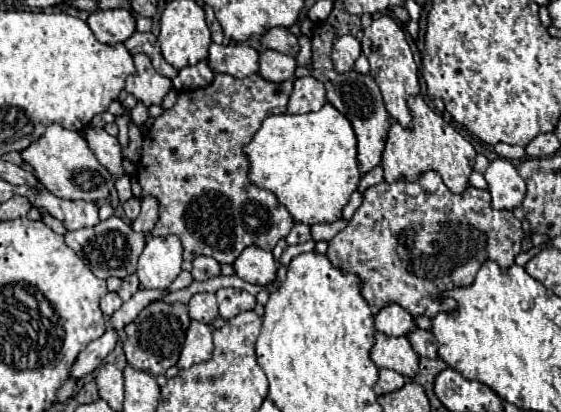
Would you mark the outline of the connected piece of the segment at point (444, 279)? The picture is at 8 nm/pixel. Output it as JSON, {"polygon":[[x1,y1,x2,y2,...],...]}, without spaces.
{"polygon":[[426,171,416,181,382,181,374,187,368,187,364,191,362,205,348,221,346,229,328,241,326,255,336,267,348,273,356,273,362,279,362,289,368,291,366,301,372,309,372,315,378,315,386,305,396,303,414,317,428,315,432,319,440,311,450,313,456,309,458,303,454,299,442,299,442,293,454,287,470,287,484,261,496,261,502,269,514,265,522,239,524,231,520,221,508,209,492,209,488,191,468,187,464,193,452,193,436,171]]}

